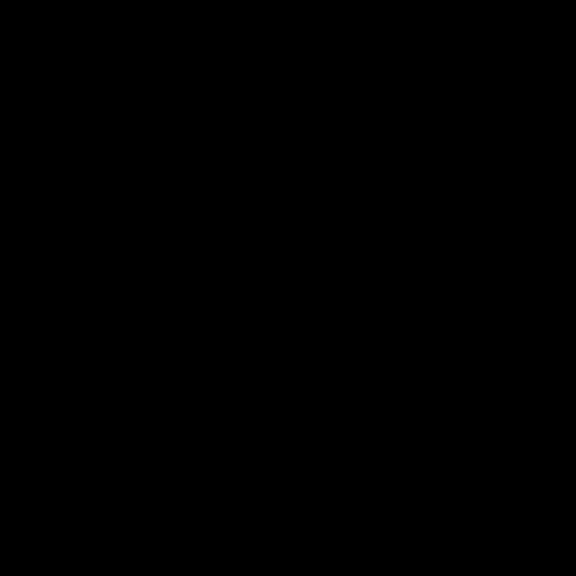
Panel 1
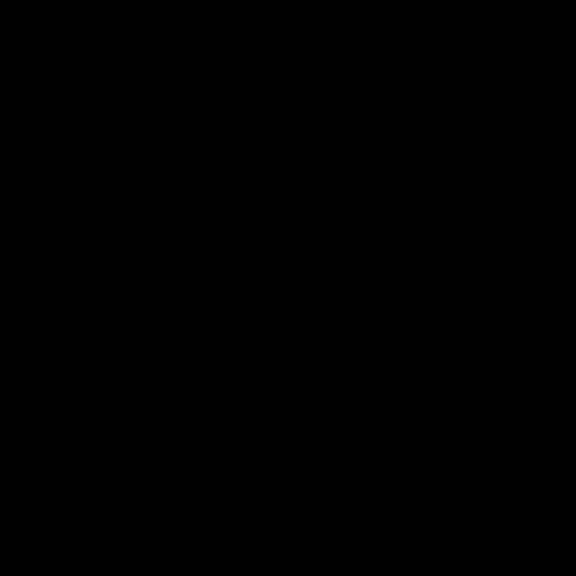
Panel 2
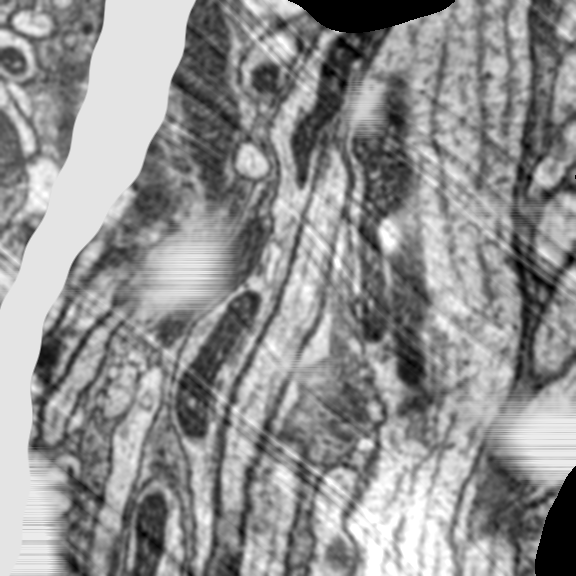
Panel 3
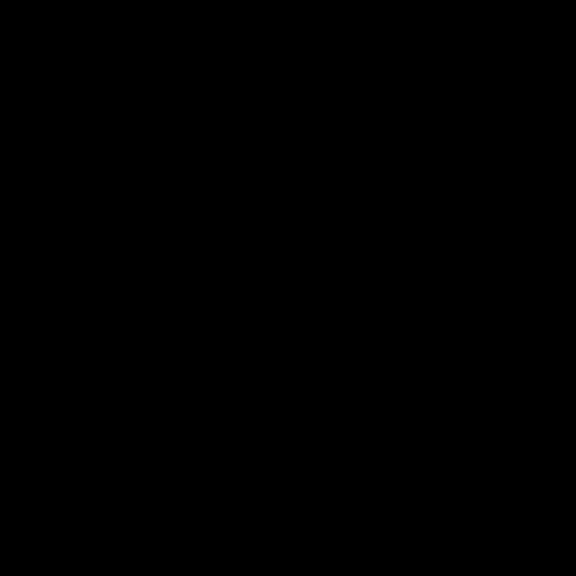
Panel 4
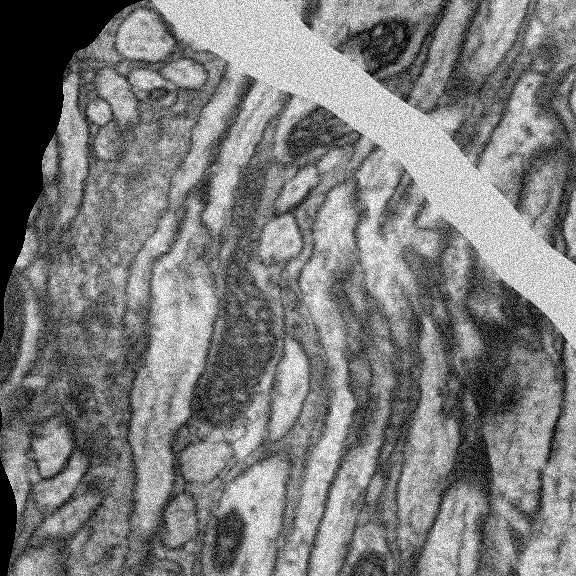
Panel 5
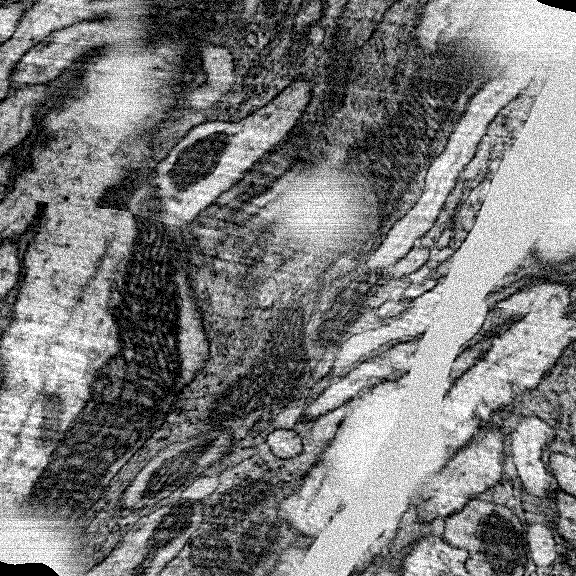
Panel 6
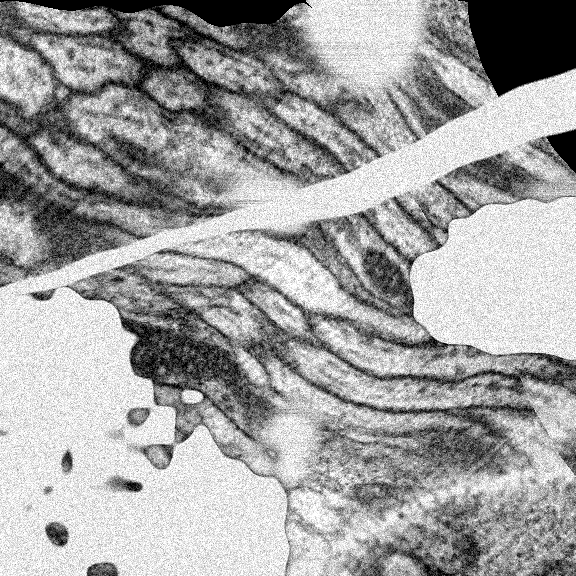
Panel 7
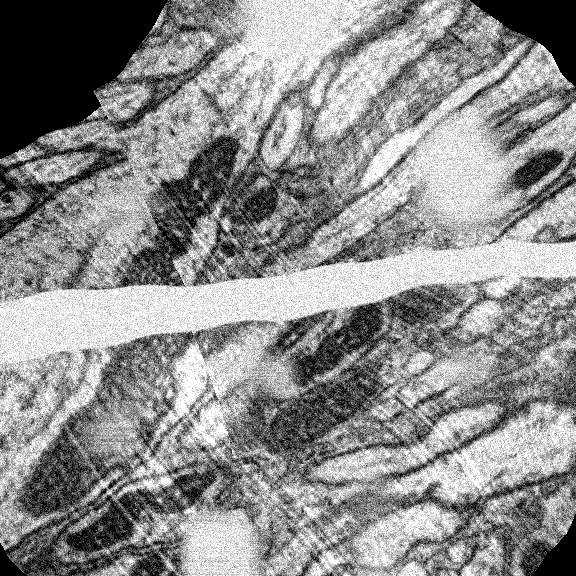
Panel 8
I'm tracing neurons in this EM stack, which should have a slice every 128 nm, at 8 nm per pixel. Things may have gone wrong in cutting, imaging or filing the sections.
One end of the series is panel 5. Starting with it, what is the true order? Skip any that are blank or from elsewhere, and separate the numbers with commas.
5, 3, 8, 6, 7

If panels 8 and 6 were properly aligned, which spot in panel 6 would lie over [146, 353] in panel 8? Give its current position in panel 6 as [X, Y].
[142, 340]

